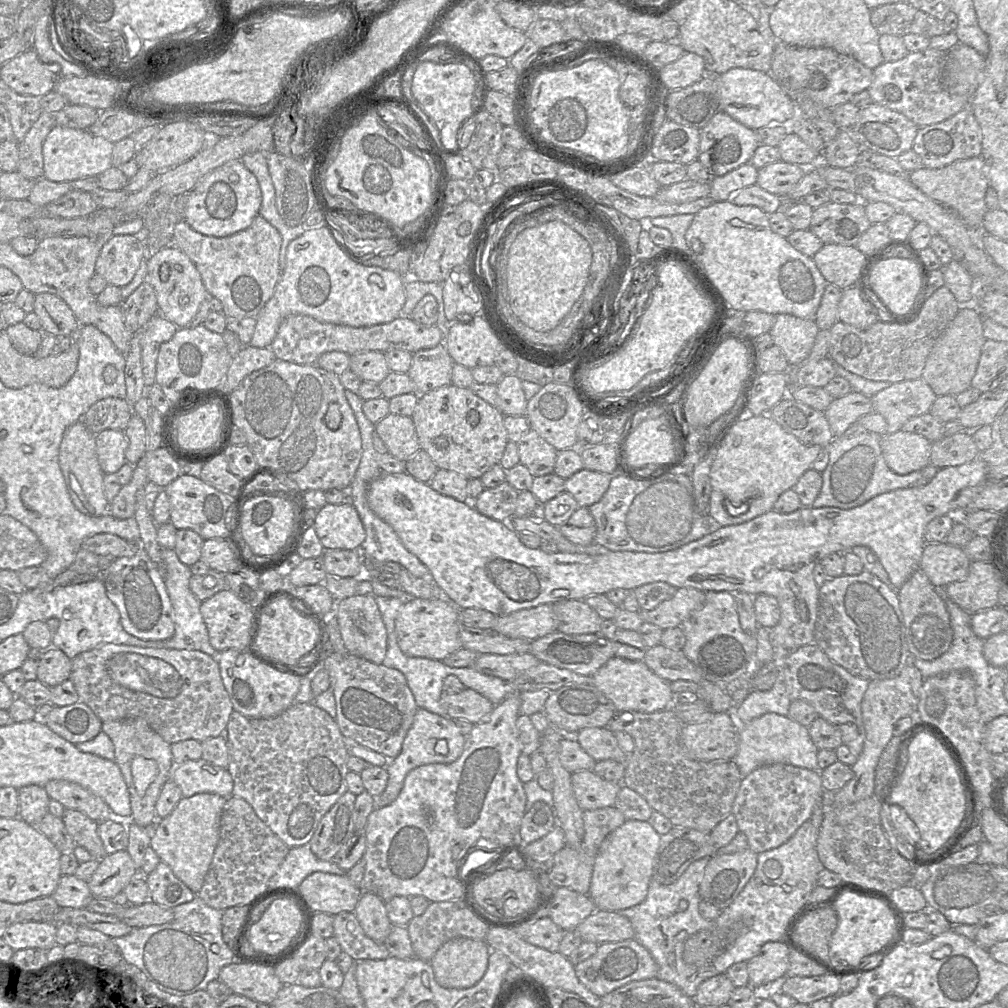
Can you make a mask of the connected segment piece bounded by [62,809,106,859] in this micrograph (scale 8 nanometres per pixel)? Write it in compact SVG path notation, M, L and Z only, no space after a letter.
M65 809L62 821L76 845L85 848L93 859L101 859L106 855L98 834L98 822L80 811L71 809Z

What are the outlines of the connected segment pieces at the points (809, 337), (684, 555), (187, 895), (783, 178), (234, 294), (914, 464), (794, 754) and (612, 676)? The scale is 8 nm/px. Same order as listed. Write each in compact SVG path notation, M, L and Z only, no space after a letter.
M777 314L769 333L774 345L781 348L790 367L801 365L809 356L819 328L814 319L791 314Z
M977 458L959 466L940 469L926 486L884 493L855 508L801 507L790 514L771 510L740 525L719 527L675 550L660 553L609 550L599 555L559 551L547 553L540 548L528 548L507 521L489 518L477 511L471 503L440 494L429 483L423 483L407 472L382 473L369 485L367 500L371 510L394 529L405 548L428 567L436 583L457 608L483 609L497 616L505 616L542 604L585 600L591 595L606 594L614 589L634 590L641 585L659 581L676 588L691 587L704 592L746 592L753 597L766 594L776 598L780 607L780 620L770 629L771 644L774 648L793 651L814 642L819 587L815 583L813 571L817 563L832 553L846 553L854 546L866 546L877 555L891 584L898 590L919 569L927 525L936 517L966 512L967 505L986 483L987 465Z
M161 860L156 868L145 876L145 880L151 893L151 901L162 907L174 908L192 901L195 897L195 893Z
M779 160L758 169L756 184L784 198L804 176L808 168Z
M261 215L248 228L226 237L201 234L180 220L173 229L173 245L194 263L209 295L222 303L222 313L227 319L256 318L272 297L280 278L282 237Z
M904 430L881 435L881 450L888 467L907 475L930 464L932 442L924 436Z
M766 713L745 725L740 725L738 734L738 751L732 759L739 768L743 778L755 769L772 764L789 764L809 770L819 770L819 749L813 743L808 727L775 713Z
M621 657L609 659L593 675L593 684L614 704L617 712L633 710L644 713L662 711L674 701L670 682L660 678L643 661Z

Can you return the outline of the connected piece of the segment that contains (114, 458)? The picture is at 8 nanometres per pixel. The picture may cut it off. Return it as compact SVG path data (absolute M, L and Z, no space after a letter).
M103 430L95 434L98 463L104 474L115 474L125 463L128 441L124 431Z

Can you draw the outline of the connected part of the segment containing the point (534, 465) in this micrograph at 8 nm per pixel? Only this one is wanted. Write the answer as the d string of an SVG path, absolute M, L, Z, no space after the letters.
M531 428L517 442L519 460L533 477L554 473L557 450Z

